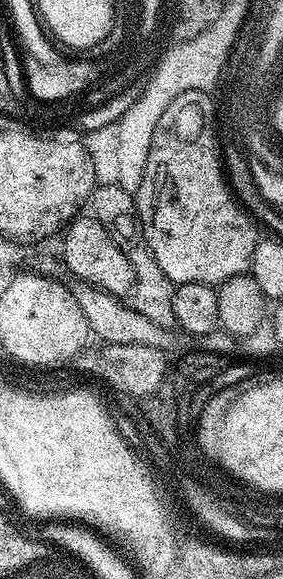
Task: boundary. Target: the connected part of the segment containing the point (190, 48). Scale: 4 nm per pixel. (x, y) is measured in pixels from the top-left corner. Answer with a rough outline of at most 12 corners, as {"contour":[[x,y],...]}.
{"contour":[[216,24],[150,73],[114,129],[114,183],[145,178],[153,130],[177,94],[220,83],[240,25]]}

